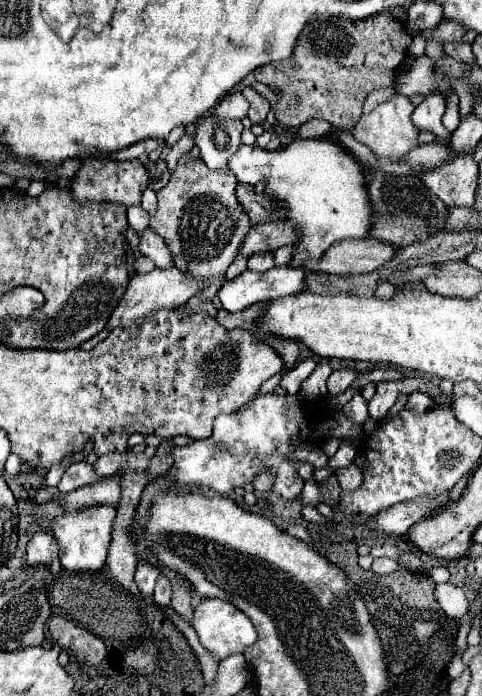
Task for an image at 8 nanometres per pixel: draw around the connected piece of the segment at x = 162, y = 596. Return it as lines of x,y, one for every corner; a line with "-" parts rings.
160,575
158,577
158,581
156,581
156,591
154,591
154,603
156,605
160,605
160,607
170,607
170,599
172,599
172,585
170,585
170,581
164,577
164,575

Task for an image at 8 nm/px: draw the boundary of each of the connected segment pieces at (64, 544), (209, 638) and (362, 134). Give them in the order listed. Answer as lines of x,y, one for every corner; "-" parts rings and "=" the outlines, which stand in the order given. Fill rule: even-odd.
94,505
64,513
52,521
52,535
58,541
58,557
68,571
98,571
106,565
106,551
110,545
110,531
116,509
112,505
=
202,599
202,603
198,603
194,607
194,617
192,617
190,625
196,629
202,647
206,651
210,651
218,661
226,659
234,653
242,653
246,645
252,645
256,641
256,629
252,625
252,621
242,611
238,611
234,605
230,605
222,599
=
394,95
392,99
384,101
382,105
378,105
372,113
362,115
362,119
356,123
356,127
352,129
352,135
358,143
366,145
372,149
372,153
376,157
386,157
386,159
398,159
402,155
406,155
410,149
414,149
418,145
416,137
418,131
414,131
414,125
410,123
410,115
414,111
414,105
410,103
408,97
404,95

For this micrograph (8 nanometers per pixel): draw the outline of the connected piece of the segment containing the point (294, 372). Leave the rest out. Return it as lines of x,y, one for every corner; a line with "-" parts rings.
308,359
308,361
302,361
298,363
294,369
286,371
282,381
280,381
280,387
288,393
288,395
296,395
298,389
300,389
300,383
314,371
316,367
316,361
314,359

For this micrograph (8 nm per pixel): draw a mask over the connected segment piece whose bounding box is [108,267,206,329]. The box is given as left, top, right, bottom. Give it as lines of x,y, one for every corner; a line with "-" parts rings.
168,267
168,269
154,269
152,273
146,275
134,275
126,287
124,297
120,299
118,307
114,309
114,313
108,319
108,329
114,327
130,327
132,323
136,323
138,319
146,317
148,313
156,313
158,309
176,309
182,307
190,297
198,295
200,291
206,289
206,283
194,275
186,275
176,267

